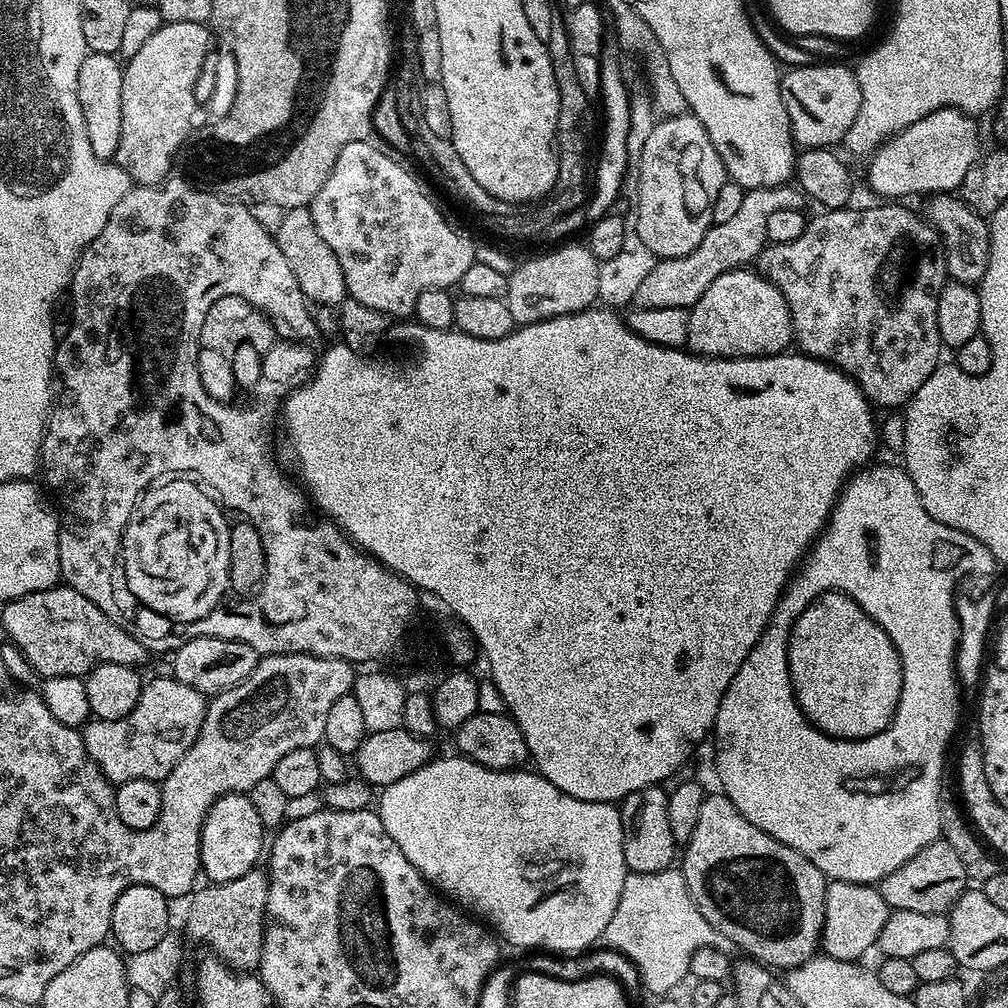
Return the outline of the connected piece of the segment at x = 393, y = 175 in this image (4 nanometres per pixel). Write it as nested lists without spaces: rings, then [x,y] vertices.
[[[366,139],[342,146],[342,154],[338,154],[330,178],[326,178],[322,190],[312,199],[310,211],[318,234],[322,234],[326,246],[330,246],[330,250],[338,254],[338,262],[342,262],[349,297],[362,302],[362,306],[385,312],[390,318],[408,318],[415,313],[422,290],[451,289],[459,285],[462,274],[477,263],[478,256],[471,238],[463,236],[440,213],[439,206],[424,193],[423,186],[396,161],[399,159],[383,147],[375,148],[372,143],[371,139]]]

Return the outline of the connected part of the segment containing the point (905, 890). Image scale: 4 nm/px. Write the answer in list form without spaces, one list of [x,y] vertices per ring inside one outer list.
[[[938,838],[934,843],[918,850],[910,862],[898,866],[898,870],[893,870],[891,874],[886,874],[878,887],[882,898],[886,898],[889,909],[915,910],[918,914],[944,914],[969,884],[966,866],[962,866],[954,846],[950,846],[950,842],[943,838]]]

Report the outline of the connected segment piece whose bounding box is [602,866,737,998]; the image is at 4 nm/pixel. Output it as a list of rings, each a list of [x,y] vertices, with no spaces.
[[[673,866],[655,872],[654,874],[642,874],[641,872],[629,872],[622,882],[622,898],[618,898],[618,910],[614,910],[614,918],[610,918],[610,926],[606,926],[602,937],[603,943],[611,951],[620,952],[630,963],[636,965],[639,972],[639,983],[648,987],[653,997],[664,998],[672,992],[685,979],[690,976],[690,958],[694,958],[694,950],[699,948],[717,948],[729,954],[737,951],[736,944],[726,938],[698,910],[698,906],[692,900],[690,890],[686,886],[686,878],[679,867]]]

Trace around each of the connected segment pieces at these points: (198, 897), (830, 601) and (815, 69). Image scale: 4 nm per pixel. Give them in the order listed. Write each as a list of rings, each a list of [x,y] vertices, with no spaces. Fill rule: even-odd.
[[[253,870],[242,874],[242,878],[221,884],[209,883],[207,887],[197,887],[187,901],[188,917],[184,924],[189,934],[236,971],[248,974],[259,969],[268,893],[267,871]]]
[[[824,592],[810,606],[806,606],[806,610],[802,610],[802,614],[794,622],[792,633],[788,636],[788,669],[792,689],[802,714],[819,732],[835,736],[838,740],[865,740],[874,734],[882,734],[882,730],[890,726],[898,710],[898,702],[902,698],[902,662],[894,642],[890,642],[890,634],[886,634],[886,630],[882,630],[882,626],[878,626],[878,622],[874,622],[874,618],[870,618],[870,614],[866,614],[866,610],[862,610],[862,606],[858,606],[858,602],[854,602],[854,598],[850,598],[845,592]]]
[[[819,64],[792,66],[783,73],[780,81],[782,102],[786,102],[786,114],[790,118],[793,141],[801,149],[832,148],[839,145],[844,135],[858,118],[858,106],[862,106],[862,90],[851,67],[844,64]]]

